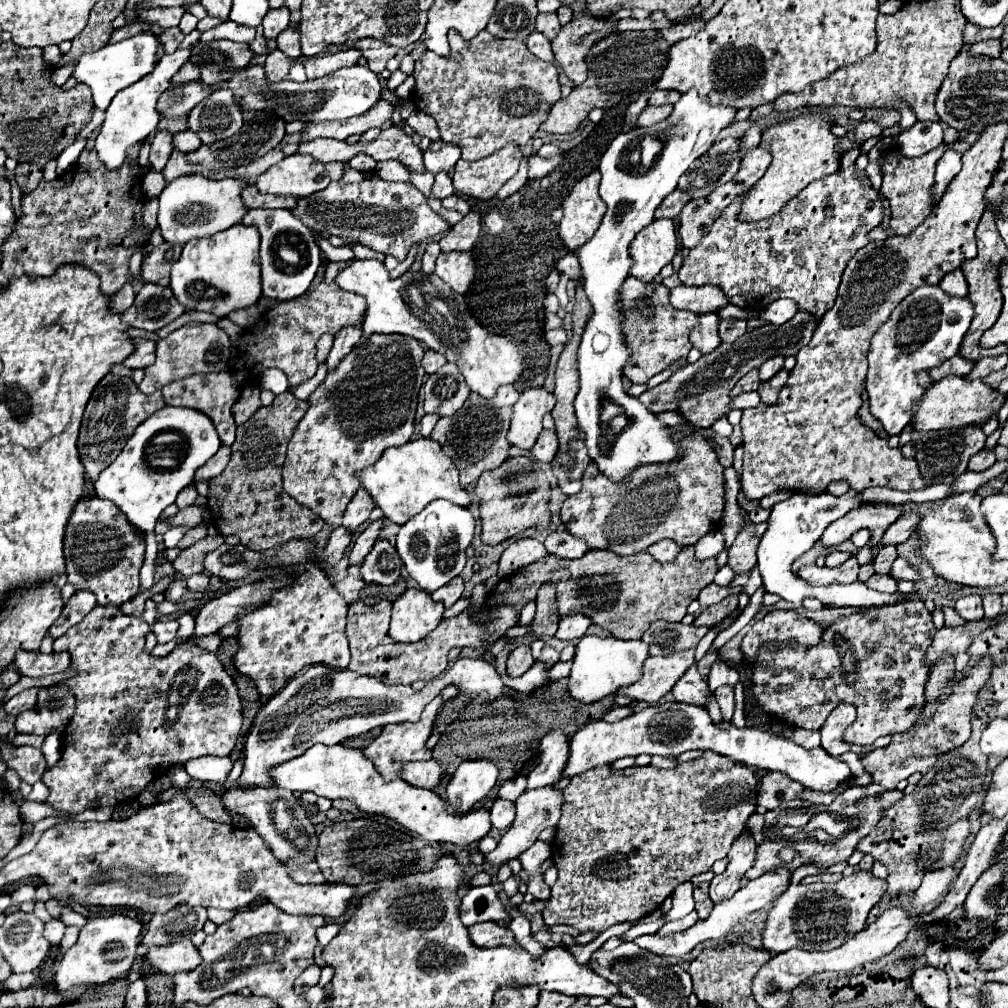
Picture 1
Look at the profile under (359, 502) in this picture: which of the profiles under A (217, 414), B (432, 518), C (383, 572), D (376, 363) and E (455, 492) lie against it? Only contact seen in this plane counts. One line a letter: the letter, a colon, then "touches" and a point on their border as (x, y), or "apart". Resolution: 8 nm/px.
A: apart
B: apart
C: apart
D: touches (348, 503)
E: touches (369, 495)

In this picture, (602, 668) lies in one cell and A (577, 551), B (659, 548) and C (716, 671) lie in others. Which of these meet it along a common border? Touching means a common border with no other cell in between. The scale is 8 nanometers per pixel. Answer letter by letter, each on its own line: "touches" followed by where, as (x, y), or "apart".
A: apart
B: apart
C: apart

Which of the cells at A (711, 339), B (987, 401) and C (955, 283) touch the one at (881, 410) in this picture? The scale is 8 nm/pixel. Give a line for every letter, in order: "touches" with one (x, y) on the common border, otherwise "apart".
A: apart
B: touches (943, 362)
C: touches (950, 293)

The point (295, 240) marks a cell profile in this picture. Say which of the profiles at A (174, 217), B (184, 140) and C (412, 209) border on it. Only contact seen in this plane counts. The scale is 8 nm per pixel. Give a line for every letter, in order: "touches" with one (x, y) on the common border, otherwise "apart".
A: touches (243, 216)
B: apart
C: touches (302, 221)

